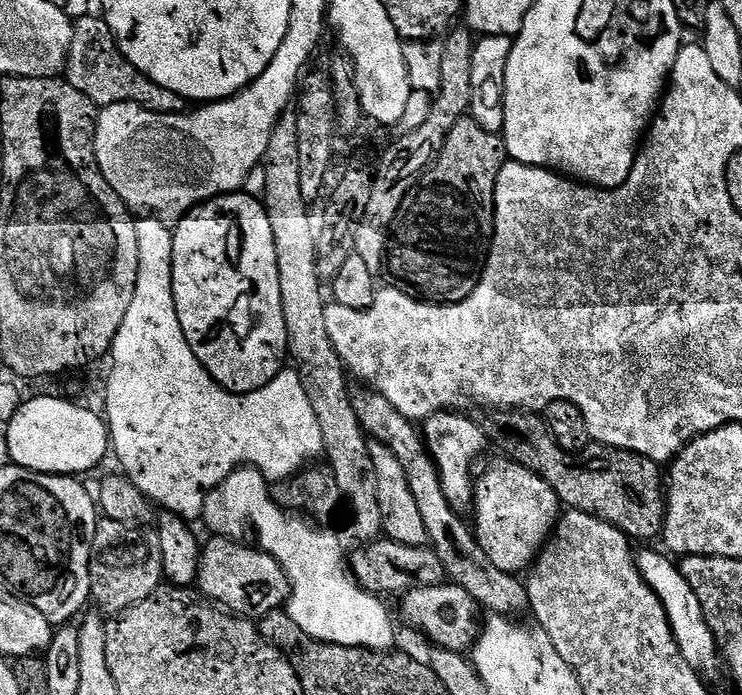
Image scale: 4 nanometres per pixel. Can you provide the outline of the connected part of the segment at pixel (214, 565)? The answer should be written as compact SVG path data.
M212 538L208 545L207 543L203 545L198 577L199 591L227 611L245 618L263 618L269 616L271 612L283 609L290 599L290 581L283 565L269 552L256 546L247 548L240 543L244 542L237 542L232 538Z

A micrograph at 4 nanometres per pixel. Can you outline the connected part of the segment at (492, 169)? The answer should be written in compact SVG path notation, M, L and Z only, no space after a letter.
M462 118L448 133L443 148L437 157L435 164L425 173L424 179L411 193L402 215L394 228L394 235L390 240L390 247L386 252L386 268L392 271L392 276L397 285L403 286L411 295L429 304L461 304L467 296L476 288L476 282L484 272L484 265L488 263L488 253L492 250L492 236L496 232L496 183L502 166L509 159L508 149L504 147L504 141L497 133L486 130L477 120Z

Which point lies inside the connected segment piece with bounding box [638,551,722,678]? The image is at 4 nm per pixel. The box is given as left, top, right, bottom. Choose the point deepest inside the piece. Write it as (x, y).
(697, 643)

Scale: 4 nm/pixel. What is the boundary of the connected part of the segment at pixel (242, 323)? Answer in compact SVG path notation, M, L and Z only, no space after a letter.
M247 191L229 192L227 196L217 196L214 200L207 200L205 204L192 209L183 220L175 225L172 233L172 293L178 310L178 318L182 322L182 330L186 334L186 342L190 342L190 350L202 362L202 366L213 376L227 392L256 392L264 388L286 367L289 359L288 330L282 304L282 282L278 258L278 246L274 240L274 226L270 226L268 211L264 208L263 199L247 196Z

